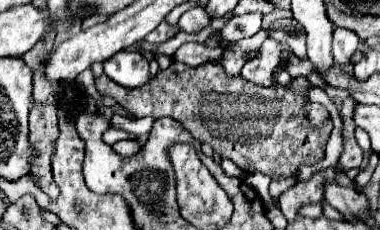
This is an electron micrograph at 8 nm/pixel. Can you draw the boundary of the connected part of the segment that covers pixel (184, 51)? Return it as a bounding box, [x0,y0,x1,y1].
[173,43,223,67]

